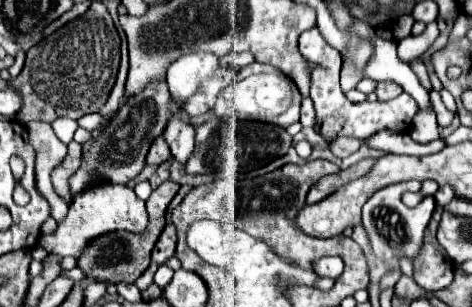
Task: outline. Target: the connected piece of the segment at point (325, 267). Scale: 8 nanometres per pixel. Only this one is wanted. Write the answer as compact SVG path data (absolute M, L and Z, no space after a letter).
M330 256L330 258L320 258L314 262L314 270L320 276L330 276L330 278L338 278L344 272L344 262L340 256Z

